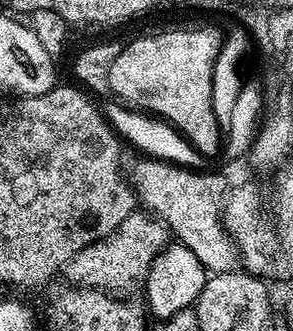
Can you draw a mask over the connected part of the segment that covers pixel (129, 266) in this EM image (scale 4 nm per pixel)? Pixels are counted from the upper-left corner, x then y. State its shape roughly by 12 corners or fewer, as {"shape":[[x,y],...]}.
{"shape":[[138,210],[69,261],[68,283],[133,294],[170,243]]}

